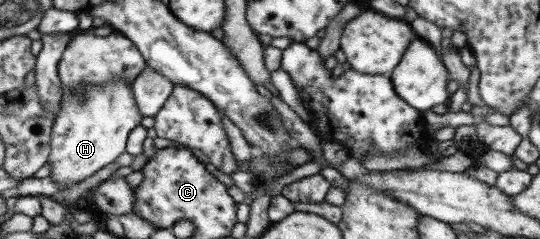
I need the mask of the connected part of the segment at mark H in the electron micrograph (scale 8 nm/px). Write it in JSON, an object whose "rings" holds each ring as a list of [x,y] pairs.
{"rings":[[[111,80],[103,86],[83,84],[83,88],[75,92],[63,87],[61,106],[51,131],[51,153],[48,157],[51,181],[64,190],[113,163],[126,151],[129,133],[142,120],[131,84],[125,80]]]}

